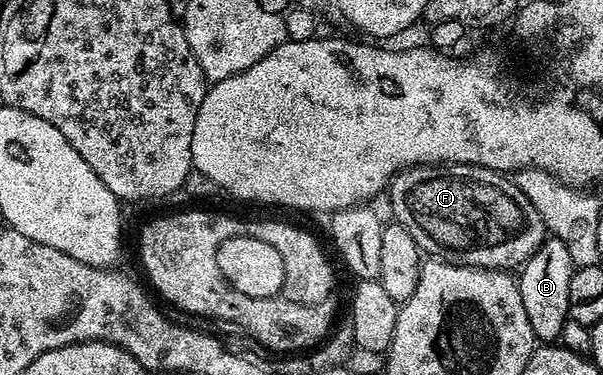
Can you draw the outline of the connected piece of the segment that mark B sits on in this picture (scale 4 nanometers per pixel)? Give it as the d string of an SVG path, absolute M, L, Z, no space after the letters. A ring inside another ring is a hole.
M551 236L541 244L539 251L518 271L517 281L521 300L525 304L525 313L529 315L529 324L533 324L533 332L540 343L554 343L558 339L561 328L569 321L569 280L574 269L576 267L565 244L561 244L561 240Z

